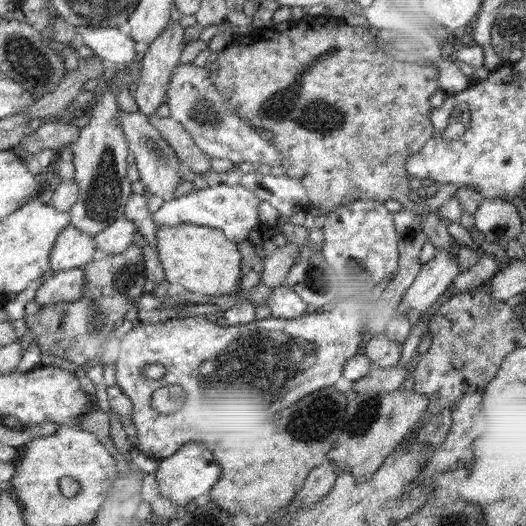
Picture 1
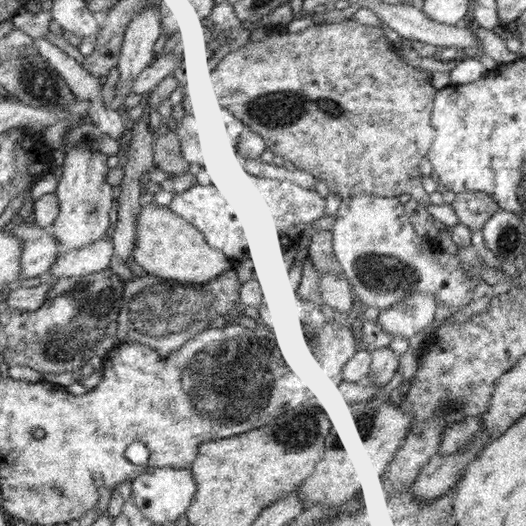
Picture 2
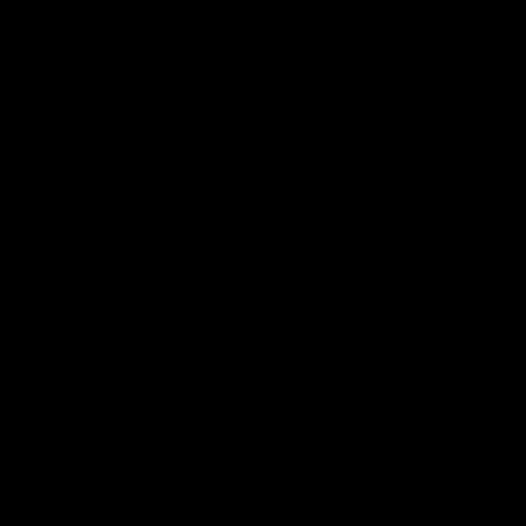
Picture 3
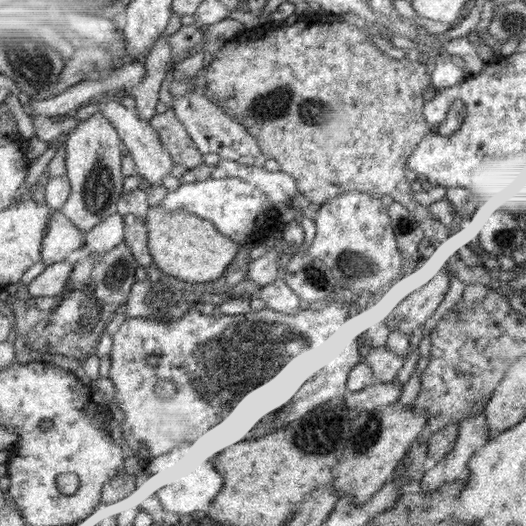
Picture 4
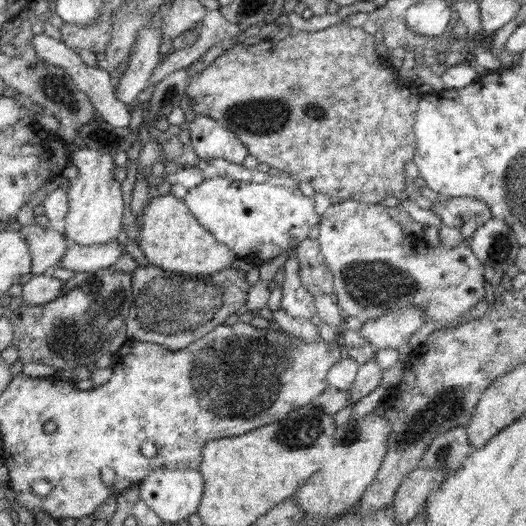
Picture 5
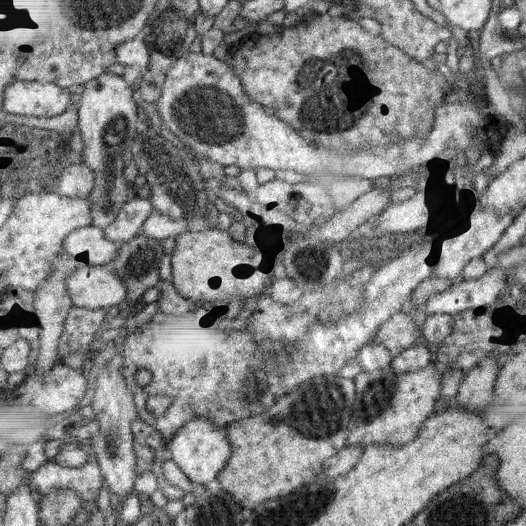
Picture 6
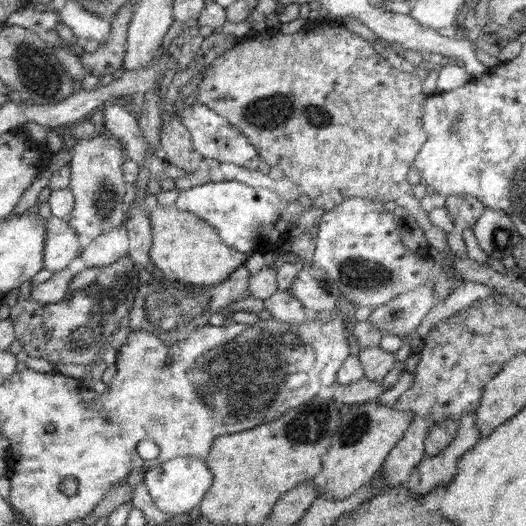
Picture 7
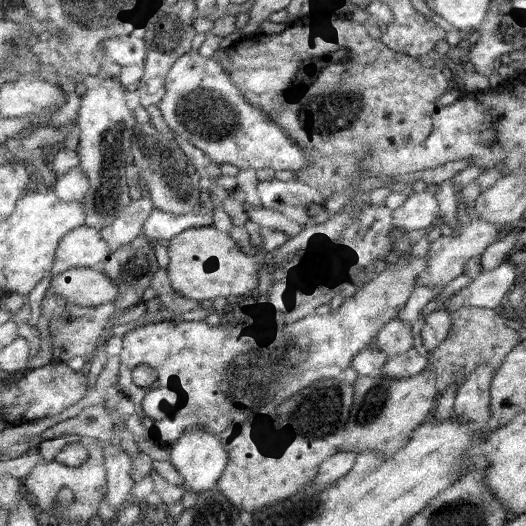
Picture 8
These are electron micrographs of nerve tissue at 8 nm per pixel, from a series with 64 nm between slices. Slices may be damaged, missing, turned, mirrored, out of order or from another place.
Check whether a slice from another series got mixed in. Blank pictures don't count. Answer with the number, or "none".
none

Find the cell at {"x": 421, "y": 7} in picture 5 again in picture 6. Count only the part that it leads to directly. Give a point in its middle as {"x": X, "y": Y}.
{"x": 466, "y": 0}

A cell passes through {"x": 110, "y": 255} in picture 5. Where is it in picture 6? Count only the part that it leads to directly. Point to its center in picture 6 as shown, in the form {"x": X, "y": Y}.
{"x": 129, "y": 223}

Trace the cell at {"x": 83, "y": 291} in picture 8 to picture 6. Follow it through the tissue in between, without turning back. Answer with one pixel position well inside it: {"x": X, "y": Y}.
{"x": 92, "y": 288}

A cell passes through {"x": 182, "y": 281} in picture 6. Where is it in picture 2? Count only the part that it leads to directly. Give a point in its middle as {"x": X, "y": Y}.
{"x": 169, "y": 246}

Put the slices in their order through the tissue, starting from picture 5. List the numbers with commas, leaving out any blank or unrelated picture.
5, 2, 7, 4, 1, 8, 6

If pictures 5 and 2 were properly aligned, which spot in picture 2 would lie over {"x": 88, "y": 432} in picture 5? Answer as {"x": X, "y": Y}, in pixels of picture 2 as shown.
{"x": 77, "y": 437}

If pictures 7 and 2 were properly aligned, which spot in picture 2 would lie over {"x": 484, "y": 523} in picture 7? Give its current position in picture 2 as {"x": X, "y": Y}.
{"x": 503, "y": 515}

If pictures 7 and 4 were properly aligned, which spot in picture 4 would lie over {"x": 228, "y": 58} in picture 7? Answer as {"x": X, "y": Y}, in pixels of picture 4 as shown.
{"x": 227, "y": 56}

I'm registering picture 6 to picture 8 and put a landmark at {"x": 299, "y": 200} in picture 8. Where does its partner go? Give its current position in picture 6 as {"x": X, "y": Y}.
{"x": 299, "y": 200}

